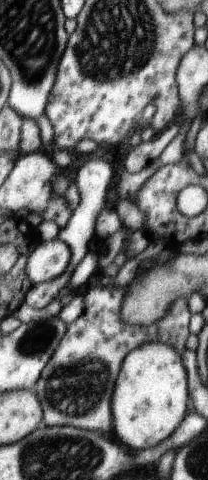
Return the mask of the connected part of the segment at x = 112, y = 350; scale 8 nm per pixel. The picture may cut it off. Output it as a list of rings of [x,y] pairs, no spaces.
[[[95,286],[84,290],[83,312],[67,324],[60,345],[55,348],[35,382],[34,393],[47,426],[77,426],[81,430],[93,430],[101,434],[109,432],[115,378],[125,355],[149,342],[168,343],[177,350],[183,348],[191,332],[188,329],[191,314],[186,300],[177,298],[161,320],[146,327],[132,327],[119,318],[125,293],[127,291],[124,288],[115,289],[112,286]]]

